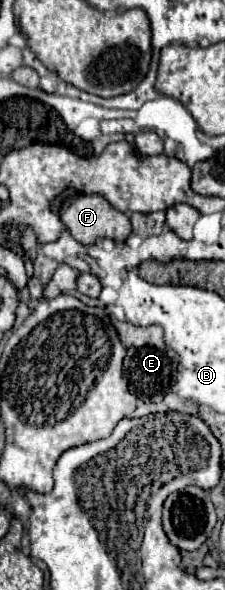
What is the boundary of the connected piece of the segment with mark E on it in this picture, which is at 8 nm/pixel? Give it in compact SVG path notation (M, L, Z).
M116 318L112 320L120 342L124 344L126 358L124 358L124 374L130 384L130 392L142 398L144 402L156 402L162 400L162 396L170 390L176 366L178 366L178 354L164 344L164 332L160 326L132 326L130 322L118 322Z

